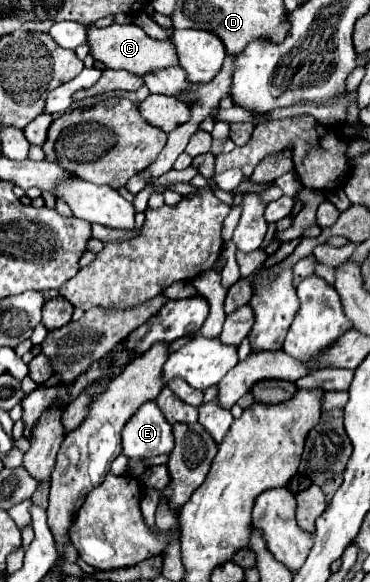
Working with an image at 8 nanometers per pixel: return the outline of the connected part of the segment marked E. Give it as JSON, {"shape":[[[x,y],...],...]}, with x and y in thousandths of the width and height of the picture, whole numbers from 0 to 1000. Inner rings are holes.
{"shape":[[[416,689],[389,692],[330,741],[330,778],[351,789],[443,782],[459,778],[465,768],[465,730],[443,720]]]}

